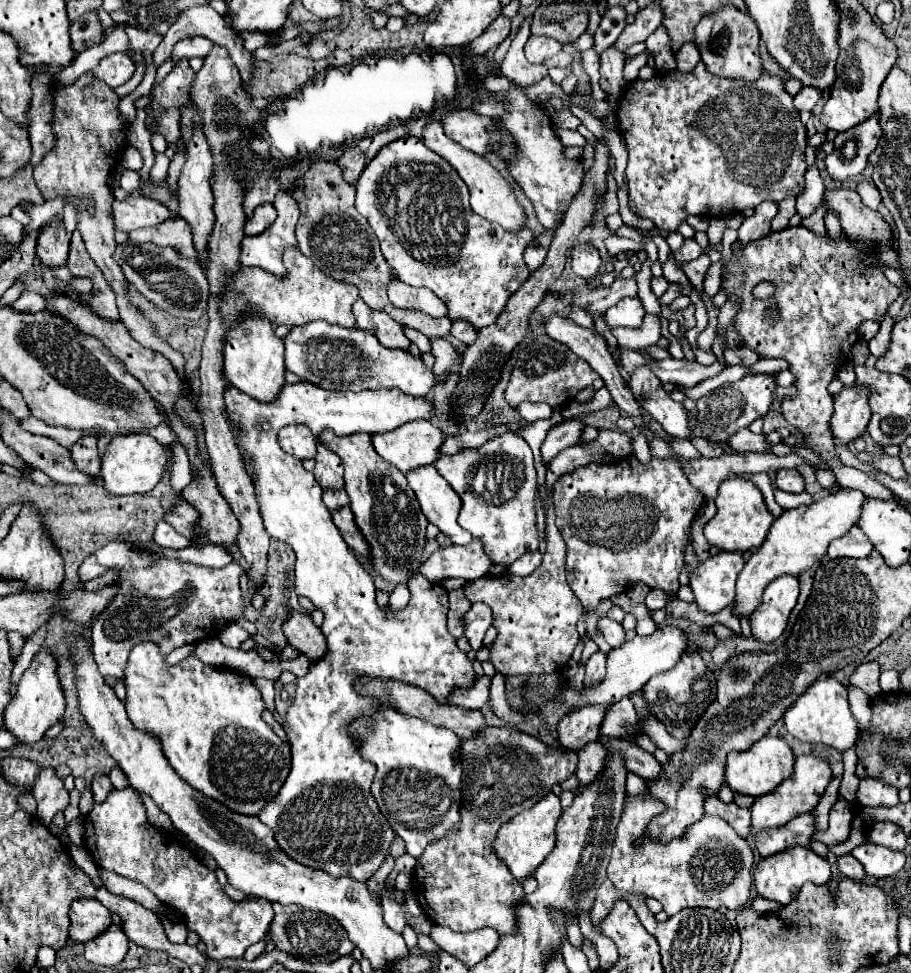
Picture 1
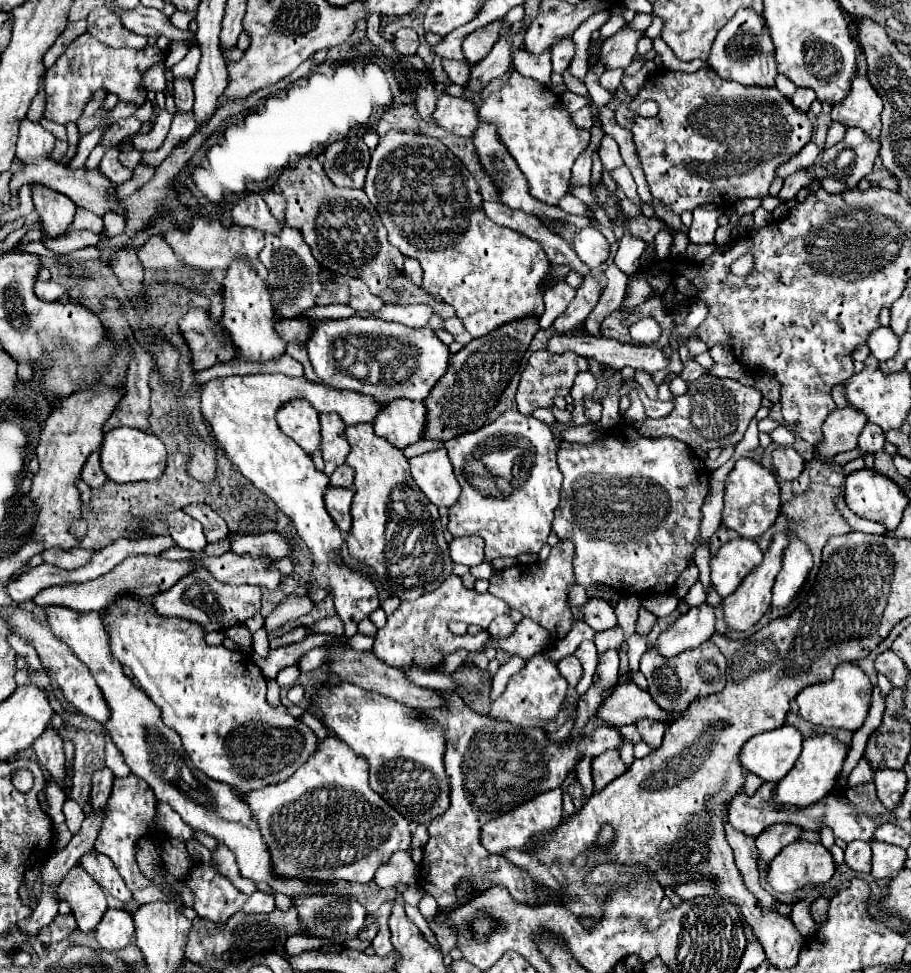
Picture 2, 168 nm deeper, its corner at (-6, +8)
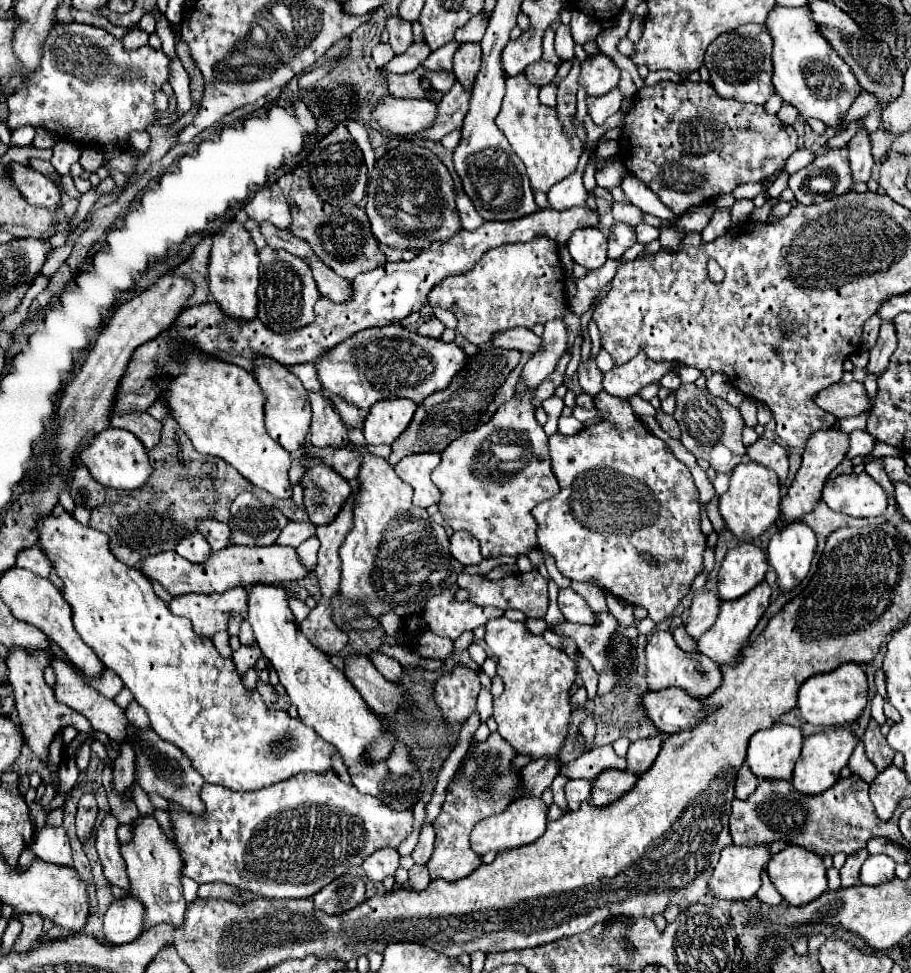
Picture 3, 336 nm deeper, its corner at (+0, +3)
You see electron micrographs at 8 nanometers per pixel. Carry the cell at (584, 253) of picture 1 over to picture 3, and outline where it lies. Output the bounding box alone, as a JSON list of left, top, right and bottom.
[567,227,607,269]

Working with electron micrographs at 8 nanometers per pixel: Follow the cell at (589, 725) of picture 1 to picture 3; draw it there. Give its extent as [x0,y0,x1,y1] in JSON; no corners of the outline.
[639,689,705,735]

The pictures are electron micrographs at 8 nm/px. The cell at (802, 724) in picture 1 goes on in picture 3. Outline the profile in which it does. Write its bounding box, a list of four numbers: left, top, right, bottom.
[797,663,867,727]

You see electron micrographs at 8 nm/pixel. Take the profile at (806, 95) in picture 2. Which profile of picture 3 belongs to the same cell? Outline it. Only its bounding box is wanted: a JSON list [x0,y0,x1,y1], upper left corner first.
[777,103,799,125]

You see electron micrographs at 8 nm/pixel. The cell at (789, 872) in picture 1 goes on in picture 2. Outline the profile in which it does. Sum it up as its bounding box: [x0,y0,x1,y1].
[767,840,835,892]

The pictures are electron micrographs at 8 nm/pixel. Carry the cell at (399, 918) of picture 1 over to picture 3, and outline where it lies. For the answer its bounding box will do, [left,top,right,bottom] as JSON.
[363,847,399,881]

